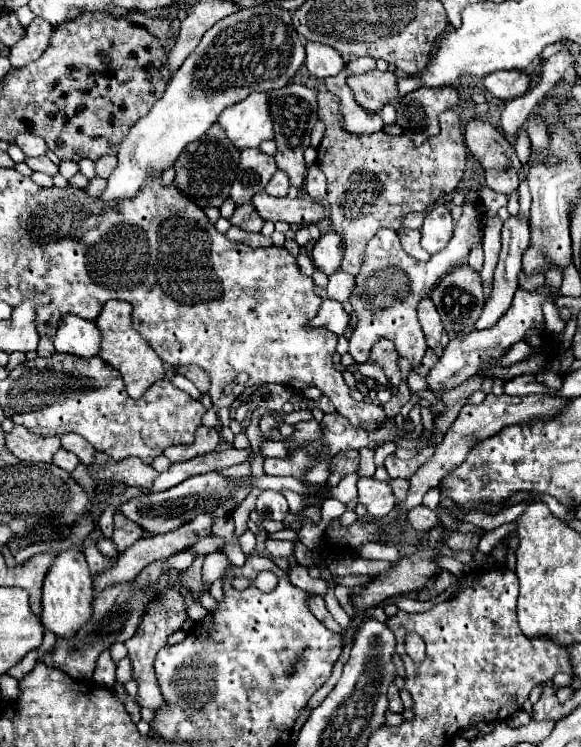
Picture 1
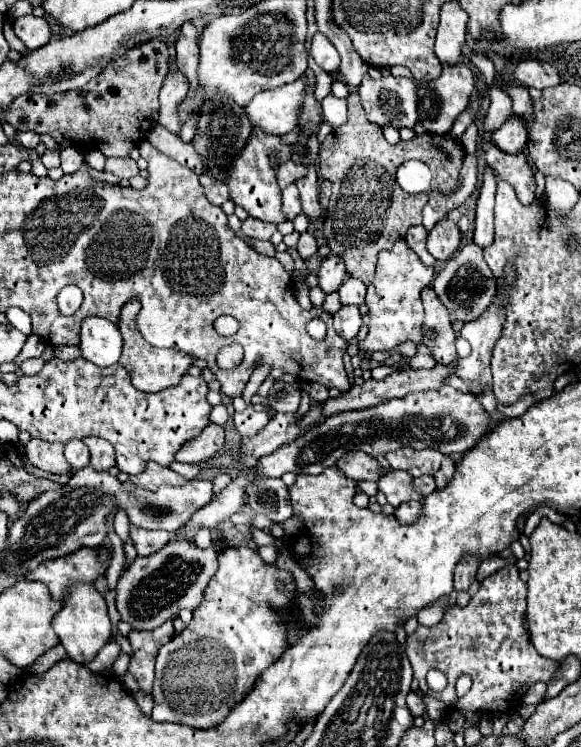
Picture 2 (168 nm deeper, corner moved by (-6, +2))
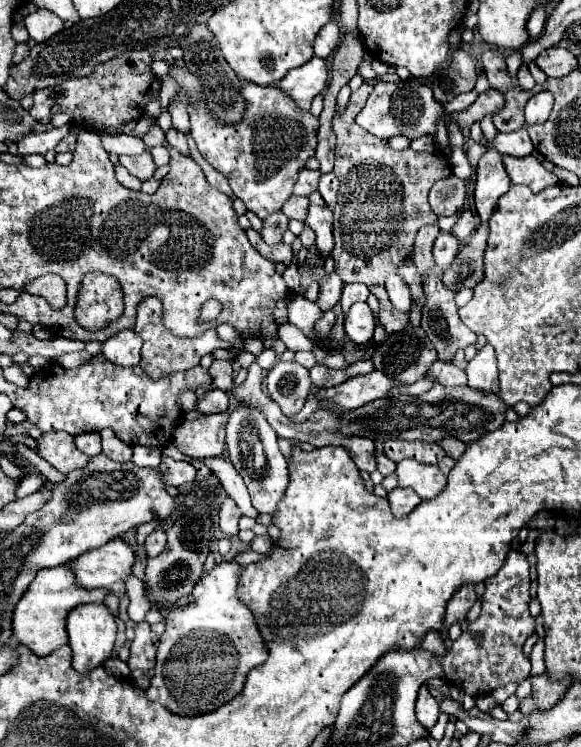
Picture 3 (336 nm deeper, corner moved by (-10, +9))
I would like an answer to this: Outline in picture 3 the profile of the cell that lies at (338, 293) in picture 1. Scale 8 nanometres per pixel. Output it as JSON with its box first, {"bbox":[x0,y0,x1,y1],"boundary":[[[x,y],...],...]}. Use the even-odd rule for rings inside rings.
{"bbox":[340,284,368,312],"boundary":[[[346,284],[344,290],[342,290],[342,298],[340,298],[340,306],[344,312],[350,310],[350,306],[354,302],[360,302],[360,300],[366,300],[368,298],[368,288],[366,284]]]}

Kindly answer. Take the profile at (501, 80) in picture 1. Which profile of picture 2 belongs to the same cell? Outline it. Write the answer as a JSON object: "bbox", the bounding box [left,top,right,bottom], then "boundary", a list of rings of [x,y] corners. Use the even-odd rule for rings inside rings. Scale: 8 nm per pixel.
{"bbox":[514,59,560,89],"boundary":[[[522,59],[516,67],[514,77],[516,77],[516,83],[524,87],[536,87],[536,89],[546,89],[560,83],[558,69],[538,59]]]}

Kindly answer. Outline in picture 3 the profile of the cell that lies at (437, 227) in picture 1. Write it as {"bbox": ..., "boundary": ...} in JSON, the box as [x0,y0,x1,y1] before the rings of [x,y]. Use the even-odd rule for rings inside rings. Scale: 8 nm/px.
{"bbox":[434,232,460,270],"boundary":[[[440,232],[436,242],[434,242],[434,260],[436,260],[436,264],[442,270],[446,270],[452,264],[454,256],[458,254],[458,248],[460,248],[460,242],[452,232]]]}

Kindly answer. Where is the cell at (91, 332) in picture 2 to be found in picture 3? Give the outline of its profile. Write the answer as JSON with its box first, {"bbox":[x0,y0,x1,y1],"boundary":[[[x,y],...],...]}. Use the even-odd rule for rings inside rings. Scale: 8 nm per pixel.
{"bbox":[102,330,142,366],"boundary":[[[120,330],[102,342],[102,354],[112,364],[136,366],[140,362],[142,340],[132,330]]]}

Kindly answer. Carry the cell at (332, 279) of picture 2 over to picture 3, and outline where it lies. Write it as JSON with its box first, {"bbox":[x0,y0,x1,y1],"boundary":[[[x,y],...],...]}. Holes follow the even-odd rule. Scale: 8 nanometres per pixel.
{"bbox":[316,272,344,312],"boundary":[[[330,272],[330,274],[324,274],[320,278],[320,294],[318,294],[318,300],[316,304],[328,312],[334,304],[338,304],[340,300],[340,294],[342,294],[342,288],[344,288],[344,282],[342,278],[338,276],[338,272]]]}

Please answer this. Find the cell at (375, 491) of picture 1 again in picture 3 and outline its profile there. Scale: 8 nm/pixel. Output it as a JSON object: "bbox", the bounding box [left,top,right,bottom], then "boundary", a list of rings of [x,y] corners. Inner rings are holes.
{"bbox":[396,458,446,500],"boundary":[[[410,458],[398,462],[396,474],[398,474],[398,486],[412,488],[422,500],[434,498],[446,486],[446,476],[438,472],[436,466],[418,464],[416,460]]]}

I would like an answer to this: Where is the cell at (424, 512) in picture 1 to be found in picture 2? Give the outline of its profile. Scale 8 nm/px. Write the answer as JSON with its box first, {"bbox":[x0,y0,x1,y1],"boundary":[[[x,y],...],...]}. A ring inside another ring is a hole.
{"bbox":[394,501,422,525],"boundary":[[[410,501],[410,503],[398,505],[396,511],[394,511],[394,517],[398,517],[400,523],[410,525],[420,517],[420,511],[422,511],[422,503],[420,501]]]}

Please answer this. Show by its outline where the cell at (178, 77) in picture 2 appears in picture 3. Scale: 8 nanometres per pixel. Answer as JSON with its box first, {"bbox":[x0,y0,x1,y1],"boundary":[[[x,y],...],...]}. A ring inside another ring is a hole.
{"bbox":[166,128,188,154],"boundary":[[[170,128],[170,130],[166,132],[166,140],[168,140],[168,144],[174,146],[178,152],[188,154],[188,144],[186,144],[186,134],[184,134],[184,132],[180,132],[180,130],[176,130],[176,128]]]}

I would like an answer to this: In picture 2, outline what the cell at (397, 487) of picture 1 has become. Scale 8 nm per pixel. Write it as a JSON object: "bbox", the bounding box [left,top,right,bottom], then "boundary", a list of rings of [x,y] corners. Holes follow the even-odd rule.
{"bbox":[414,475,436,497],"boundary":[[[422,475],[422,477],[414,479],[414,485],[416,485],[416,489],[418,489],[424,497],[428,497],[428,495],[436,489],[436,483],[434,483],[434,477],[432,477],[432,475]]]}

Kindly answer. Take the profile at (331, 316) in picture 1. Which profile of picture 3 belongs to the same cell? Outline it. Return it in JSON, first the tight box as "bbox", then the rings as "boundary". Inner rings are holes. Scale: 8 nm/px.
{"bbox":[344,302,376,344],"boundary":[[[366,302],[352,304],[352,308],[344,320],[344,330],[346,330],[348,340],[352,340],[356,344],[366,344],[372,338],[374,326],[376,326],[376,318],[374,318],[372,310],[368,308],[368,304]]]}

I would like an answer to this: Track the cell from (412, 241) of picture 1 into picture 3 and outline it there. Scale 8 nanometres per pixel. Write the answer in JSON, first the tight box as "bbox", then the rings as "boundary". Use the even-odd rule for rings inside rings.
{"bbox":[412,224,440,274],"boundary":[[[428,224],[428,226],[424,226],[416,232],[412,258],[414,258],[414,264],[418,266],[418,272],[422,272],[422,274],[426,274],[428,270],[434,268],[432,246],[434,246],[434,240],[436,240],[438,232],[440,232],[438,224]]]}

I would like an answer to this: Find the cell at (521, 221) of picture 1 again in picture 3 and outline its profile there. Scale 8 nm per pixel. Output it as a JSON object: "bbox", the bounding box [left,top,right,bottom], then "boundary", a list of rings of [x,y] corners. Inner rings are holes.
{"bbox":[466,344,498,394],"boundary":[[[484,344],[472,360],[466,364],[468,386],[476,390],[486,390],[498,394],[498,368],[496,368],[496,352],[490,344]]]}

